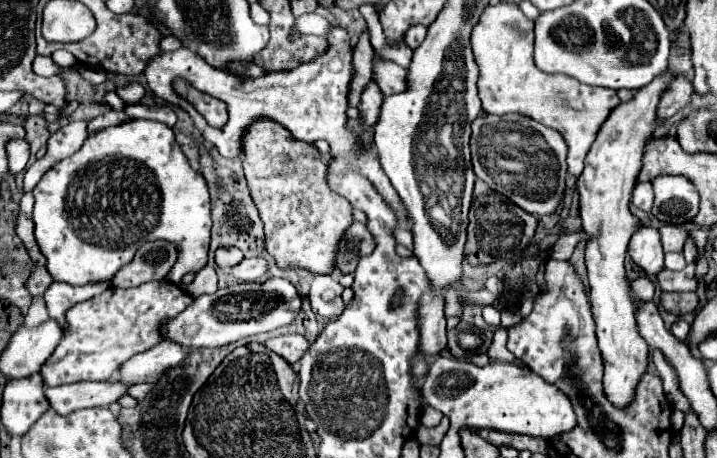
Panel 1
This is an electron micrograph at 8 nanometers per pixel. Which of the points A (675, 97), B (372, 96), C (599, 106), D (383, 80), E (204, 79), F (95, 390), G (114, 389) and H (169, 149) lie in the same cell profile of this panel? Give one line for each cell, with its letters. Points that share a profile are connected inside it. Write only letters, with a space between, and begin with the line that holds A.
A
B
C
D
E
F G
H

